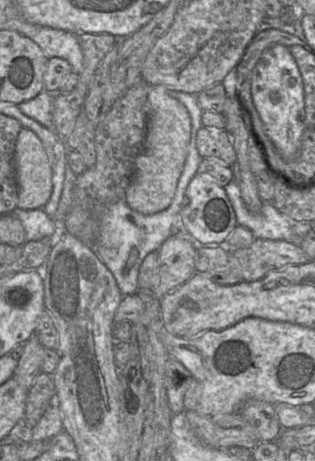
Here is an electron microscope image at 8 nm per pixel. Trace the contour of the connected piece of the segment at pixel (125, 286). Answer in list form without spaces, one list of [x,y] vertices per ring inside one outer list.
[[[173,90],[169,91],[169,94],[185,105],[191,118],[188,154],[171,205],[161,212],[144,215],[131,209],[125,199],[116,202],[101,217],[98,236],[93,245],[94,252],[112,273],[123,296],[137,292],[139,289],[138,273],[142,261],[149,253],[158,251],[164,241],[171,236],[174,217],[181,211],[185,191],[190,181],[198,173],[198,167],[202,160],[196,146],[196,137],[198,130],[203,127],[201,116],[204,111],[198,103],[197,95]]]

